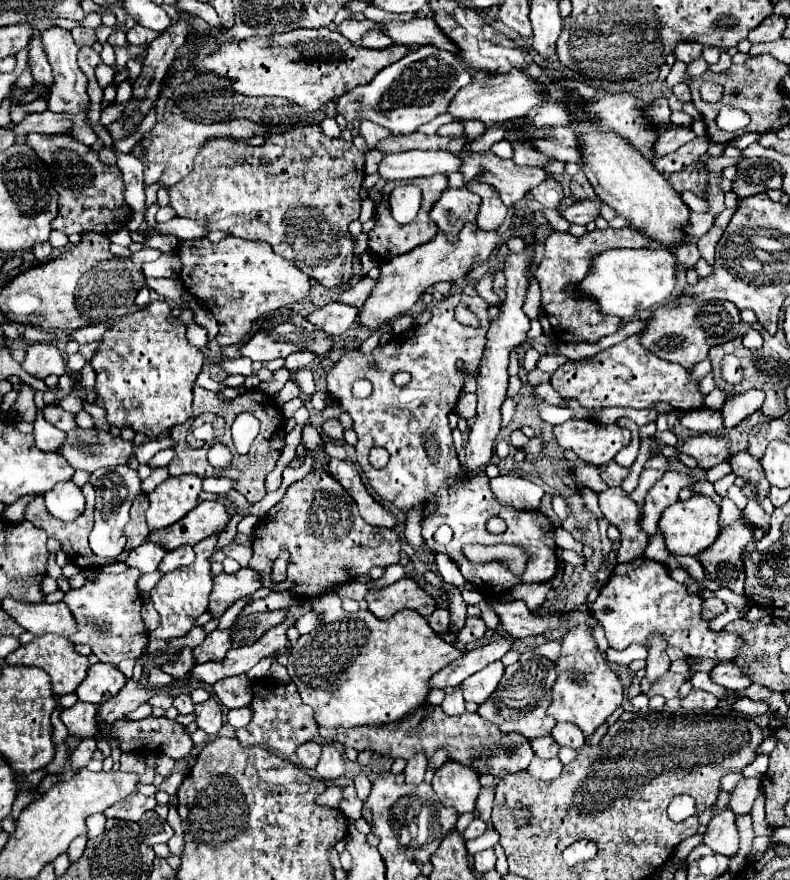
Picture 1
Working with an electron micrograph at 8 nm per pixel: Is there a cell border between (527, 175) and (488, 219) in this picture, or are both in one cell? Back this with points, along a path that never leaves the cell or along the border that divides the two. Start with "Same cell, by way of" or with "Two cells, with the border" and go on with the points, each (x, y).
Two cells, with the border (466, 183), (478, 178), (484, 183), (491, 184), (499, 192), (500, 199), (508, 207)

